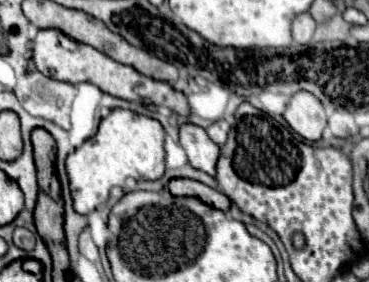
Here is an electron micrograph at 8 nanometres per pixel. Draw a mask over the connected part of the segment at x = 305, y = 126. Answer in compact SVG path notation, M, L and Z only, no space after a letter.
M297 92L289 100L283 118L299 136L303 136L309 142L321 140L323 130L327 126L323 104L309 92Z

